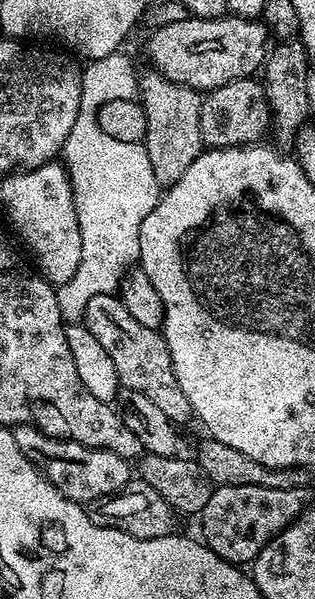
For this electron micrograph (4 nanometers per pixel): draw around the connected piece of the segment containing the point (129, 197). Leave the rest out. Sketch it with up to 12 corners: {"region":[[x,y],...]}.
{"region":[[120,50],[82,69],[61,153],[81,260],[67,322],[120,291],[161,195],[146,147],[109,138],[105,102],[138,97]]}

